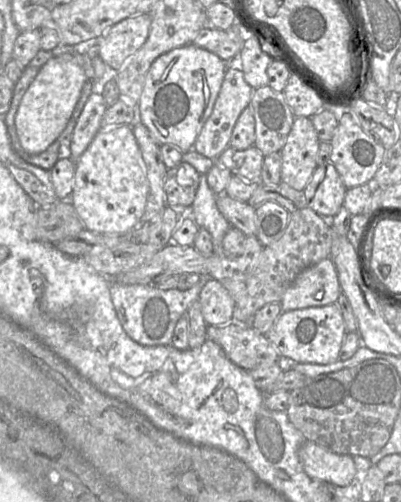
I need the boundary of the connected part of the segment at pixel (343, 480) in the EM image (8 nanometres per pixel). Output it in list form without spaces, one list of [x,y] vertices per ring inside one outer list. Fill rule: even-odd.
[[[309,440],[300,446],[299,459],[307,475],[337,486],[349,485],[356,476],[351,455],[334,453]]]

